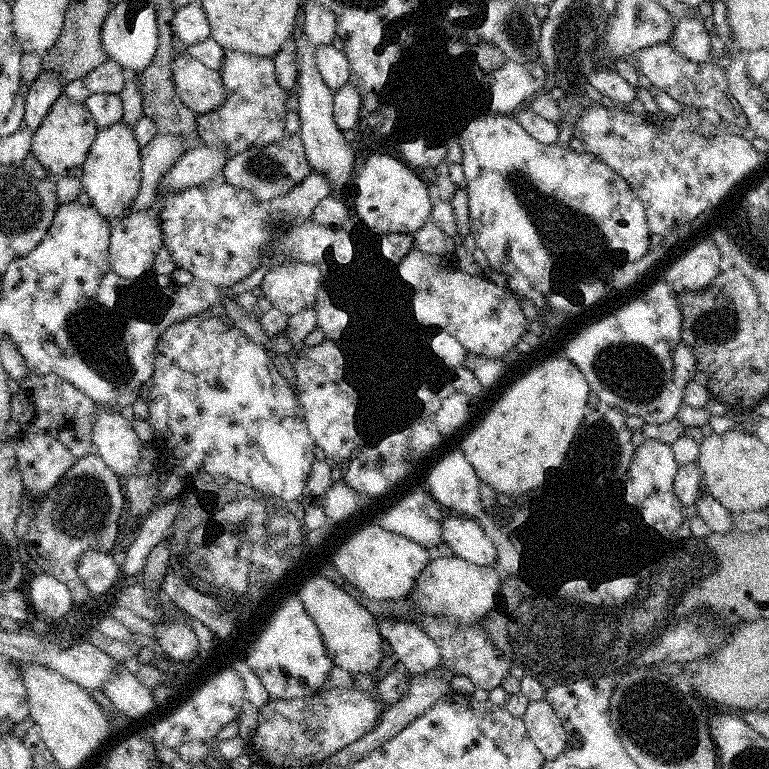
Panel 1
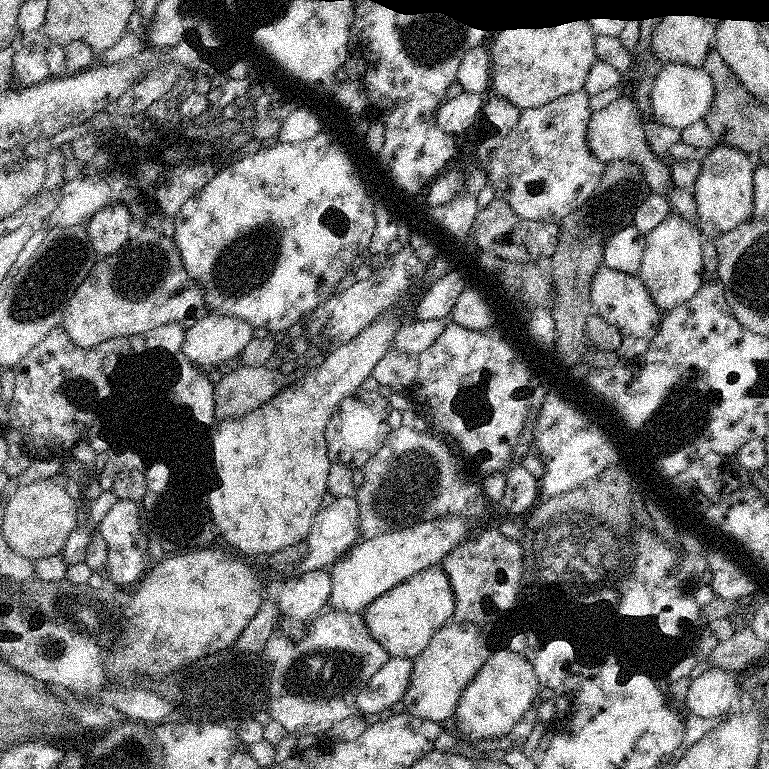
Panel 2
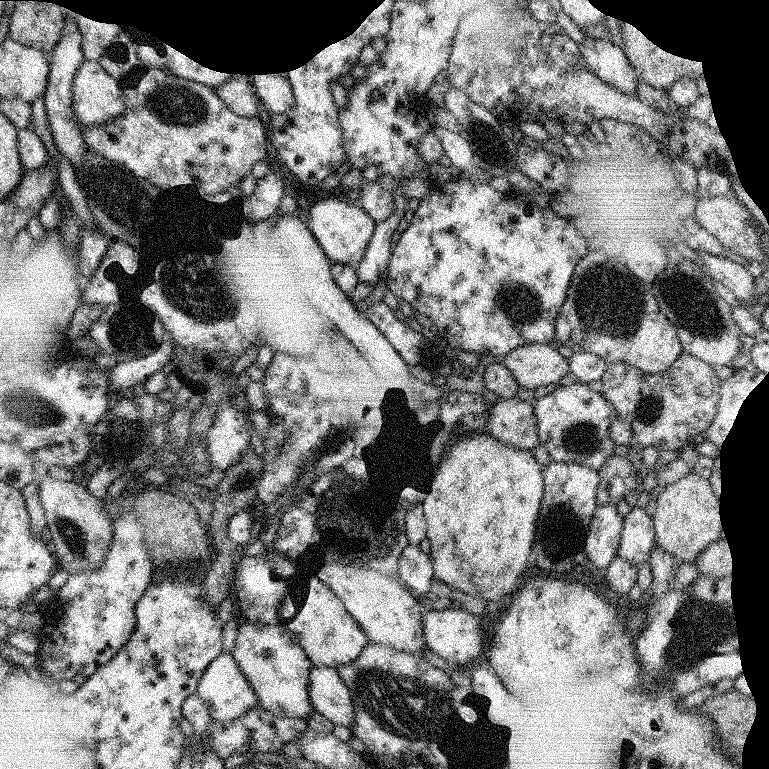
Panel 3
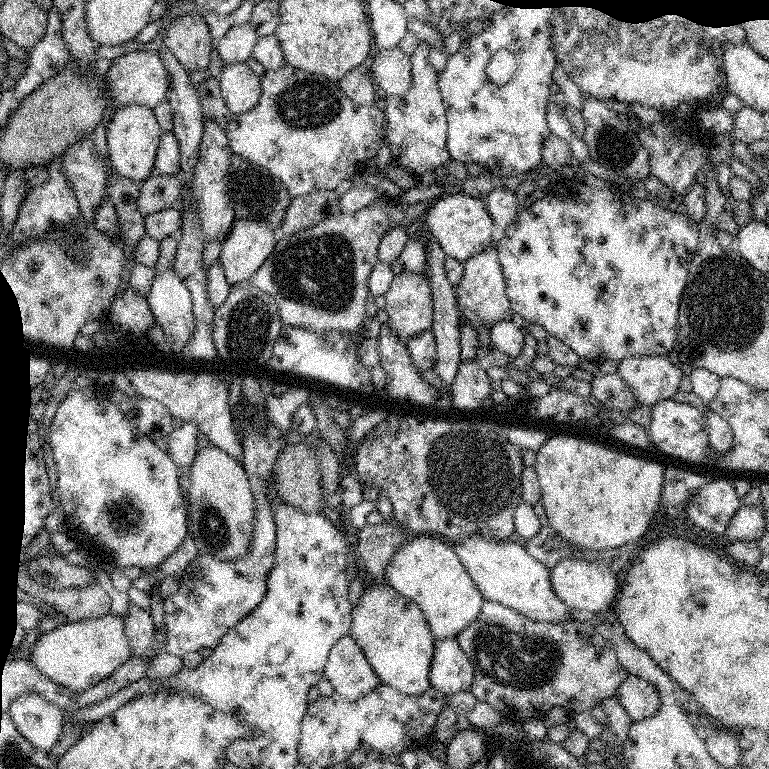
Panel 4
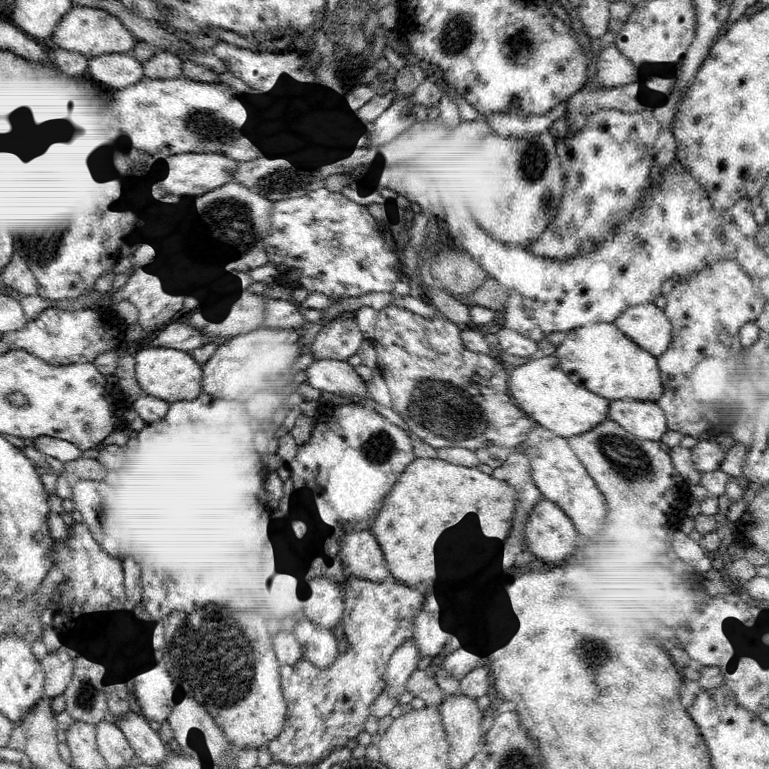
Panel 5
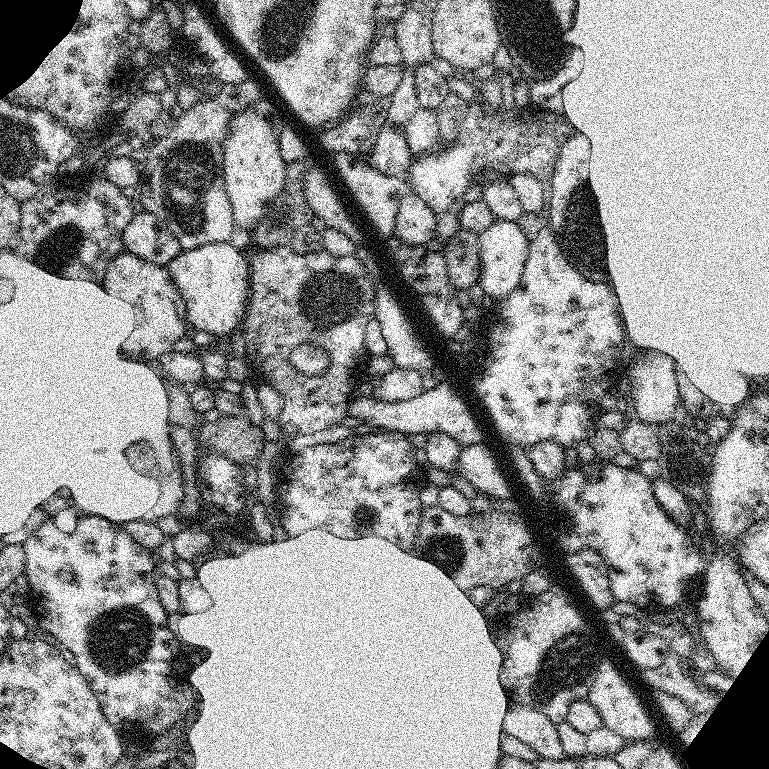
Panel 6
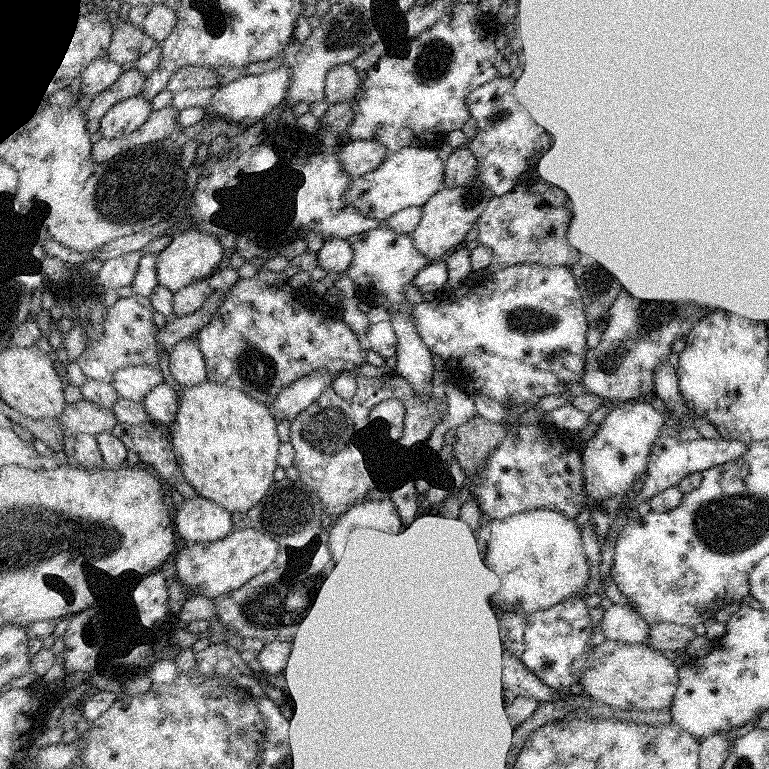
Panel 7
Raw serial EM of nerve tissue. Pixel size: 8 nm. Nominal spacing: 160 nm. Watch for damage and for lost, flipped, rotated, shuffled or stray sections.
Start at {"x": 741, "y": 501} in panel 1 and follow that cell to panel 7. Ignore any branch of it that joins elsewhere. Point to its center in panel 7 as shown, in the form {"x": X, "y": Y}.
{"x": 27, "y": 382}

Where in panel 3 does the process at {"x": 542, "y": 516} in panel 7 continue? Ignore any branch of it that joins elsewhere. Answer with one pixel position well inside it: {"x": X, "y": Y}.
{"x": 80, "y": 531}

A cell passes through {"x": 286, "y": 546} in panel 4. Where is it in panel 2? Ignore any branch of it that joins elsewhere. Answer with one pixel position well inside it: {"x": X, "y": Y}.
{"x": 622, "y": 726}

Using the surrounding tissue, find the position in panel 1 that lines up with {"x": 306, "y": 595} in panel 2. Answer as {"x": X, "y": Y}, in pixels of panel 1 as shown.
{"x": 478, "y": 545}

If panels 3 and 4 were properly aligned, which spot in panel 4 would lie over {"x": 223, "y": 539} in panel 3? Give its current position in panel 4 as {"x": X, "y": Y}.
{"x": 342, "y": 503}

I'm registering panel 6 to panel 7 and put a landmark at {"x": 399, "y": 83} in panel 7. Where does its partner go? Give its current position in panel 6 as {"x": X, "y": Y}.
{"x": 624, "y": 499}

